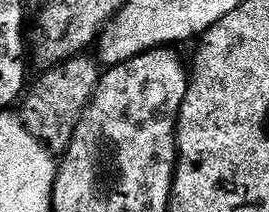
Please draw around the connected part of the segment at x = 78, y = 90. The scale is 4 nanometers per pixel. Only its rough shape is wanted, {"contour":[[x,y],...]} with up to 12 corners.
{"contour":[[76,55],[42,68],[19,116],[50,153],[64,154],[97,85]]}

